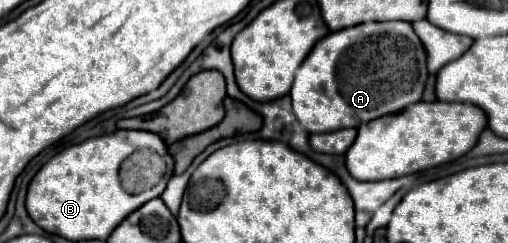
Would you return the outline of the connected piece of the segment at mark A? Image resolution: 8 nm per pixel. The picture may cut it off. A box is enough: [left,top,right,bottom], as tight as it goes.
[291,22,427,132]

